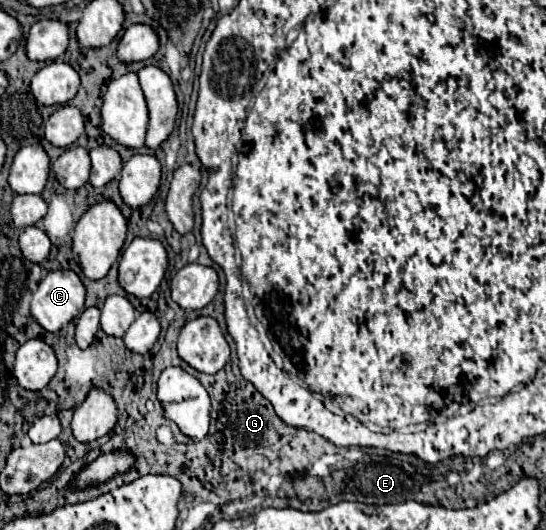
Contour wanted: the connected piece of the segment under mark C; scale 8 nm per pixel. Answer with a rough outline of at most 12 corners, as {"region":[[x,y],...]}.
{"region":[[54,270],[32,294],[30,314],[54,334],[80,314],[76,272]]}

